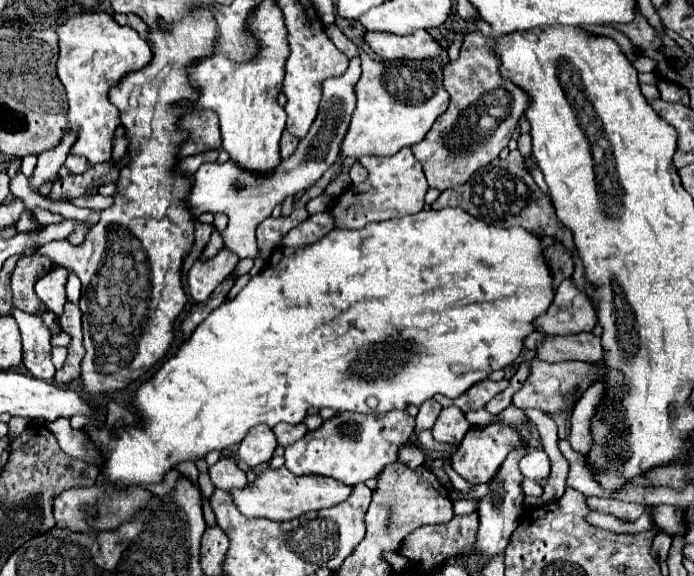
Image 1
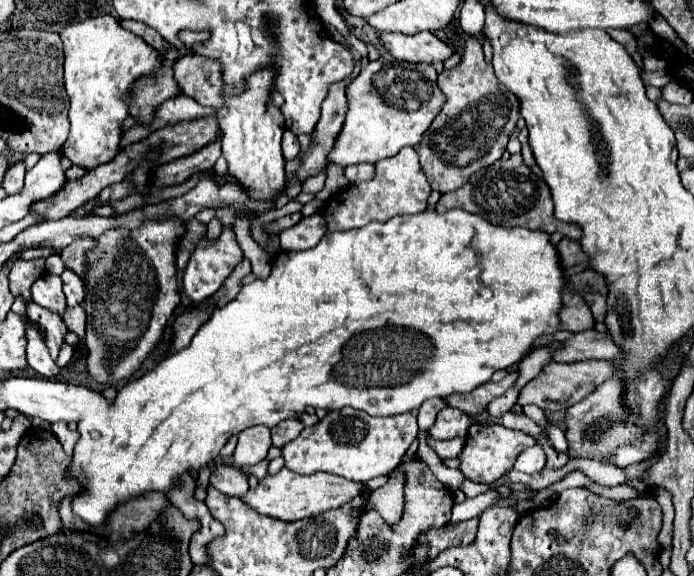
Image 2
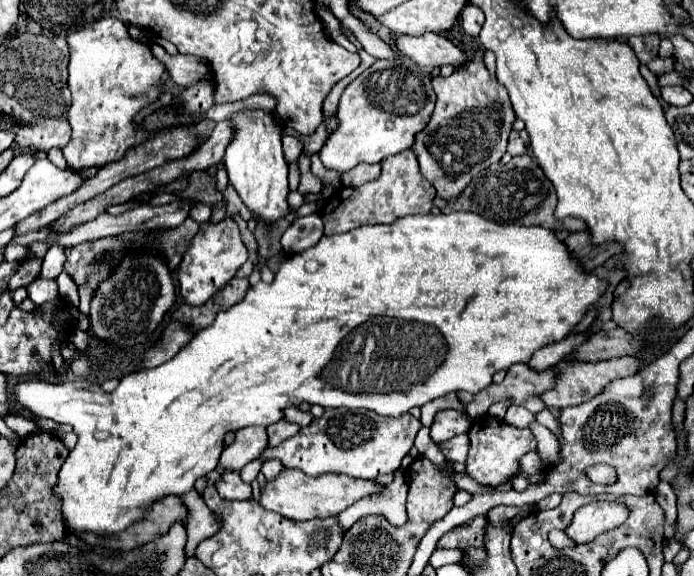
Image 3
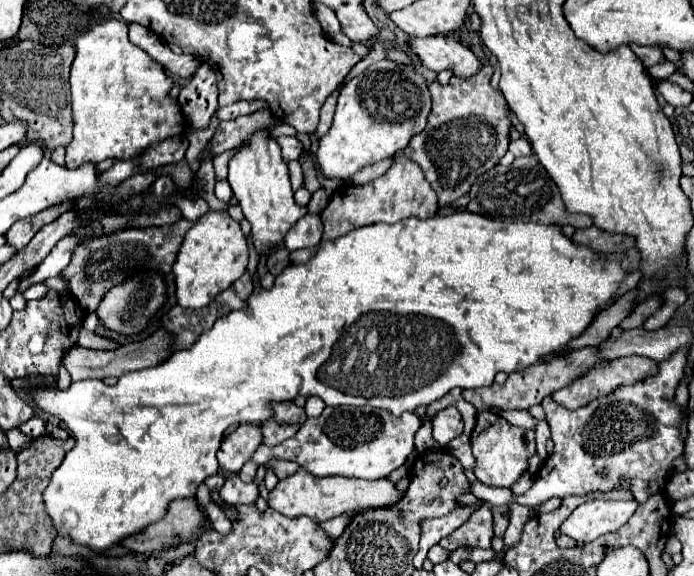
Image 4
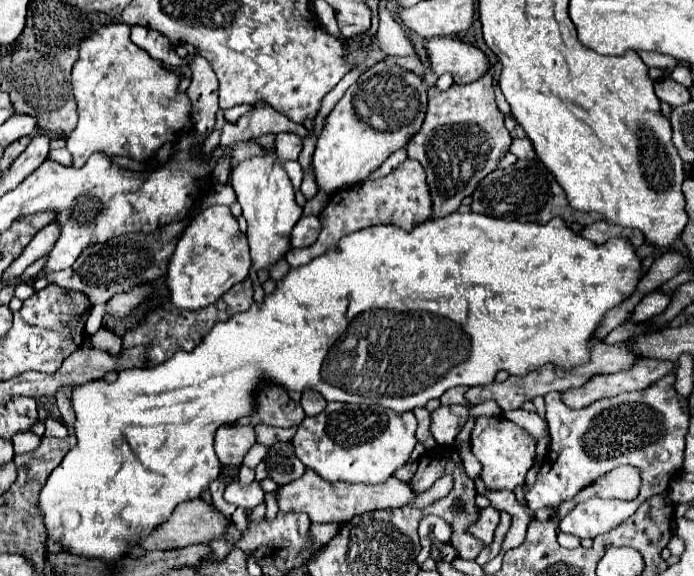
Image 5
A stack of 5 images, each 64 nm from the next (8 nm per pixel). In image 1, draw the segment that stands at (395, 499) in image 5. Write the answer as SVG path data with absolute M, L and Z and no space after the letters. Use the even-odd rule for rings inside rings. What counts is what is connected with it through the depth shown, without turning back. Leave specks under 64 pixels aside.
M286 466L272 470L262 470L254 482L246 484L242 490L232 490L230 496L236 504L236 508L250 518L268 518L268 520L292 520L300 514L330 508L332 504L338 504L340 500L346 500L352 492L350 486L336 482L334 478L326 476L296 476Z

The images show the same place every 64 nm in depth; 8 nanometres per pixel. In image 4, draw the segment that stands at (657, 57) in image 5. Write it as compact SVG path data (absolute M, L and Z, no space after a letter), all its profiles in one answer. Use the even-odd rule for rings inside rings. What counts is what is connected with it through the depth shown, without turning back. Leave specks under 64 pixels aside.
M630 44L630 48L636 52L636 56L642 60L642 64L646 68L664 60L660 46L638 46L638 44Z

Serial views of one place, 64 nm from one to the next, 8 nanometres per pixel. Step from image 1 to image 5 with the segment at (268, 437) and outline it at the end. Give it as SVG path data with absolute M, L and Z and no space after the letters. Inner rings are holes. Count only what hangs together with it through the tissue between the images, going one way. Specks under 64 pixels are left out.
M252 424L248 426L222 426L216 432L216 456L222 466L238 468L242 466L248 448L256 444L256 430Z

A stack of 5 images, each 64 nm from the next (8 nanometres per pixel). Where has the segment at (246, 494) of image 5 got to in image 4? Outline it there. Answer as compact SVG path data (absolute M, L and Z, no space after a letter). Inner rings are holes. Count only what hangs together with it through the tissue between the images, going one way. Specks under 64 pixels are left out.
M238 474L226 476L226 482L218 492L226 504L254 504L258 498L258 486L254 482L242 482Z

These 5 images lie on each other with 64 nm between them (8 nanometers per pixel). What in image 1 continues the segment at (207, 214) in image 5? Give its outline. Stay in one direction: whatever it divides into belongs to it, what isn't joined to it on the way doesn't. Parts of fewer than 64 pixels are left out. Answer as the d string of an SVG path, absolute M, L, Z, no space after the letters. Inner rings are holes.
M226 248L208 262L196 262L188 272L188 288L196 302L208 300L214 288L236 268L238 258L236 254L228 252Z

